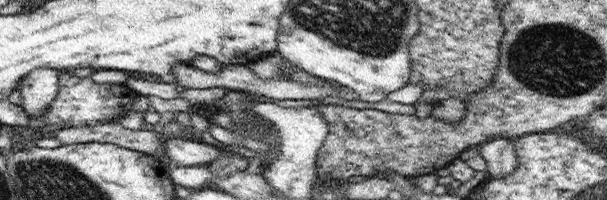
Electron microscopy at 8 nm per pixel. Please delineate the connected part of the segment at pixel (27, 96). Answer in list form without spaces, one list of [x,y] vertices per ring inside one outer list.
[[[49,67],[33,69],[21,79],[17,88],[22,96],[21,107],[33,125],[41,123],[40,118],[47,113],[51,101],[58,93],[58,70]]]

